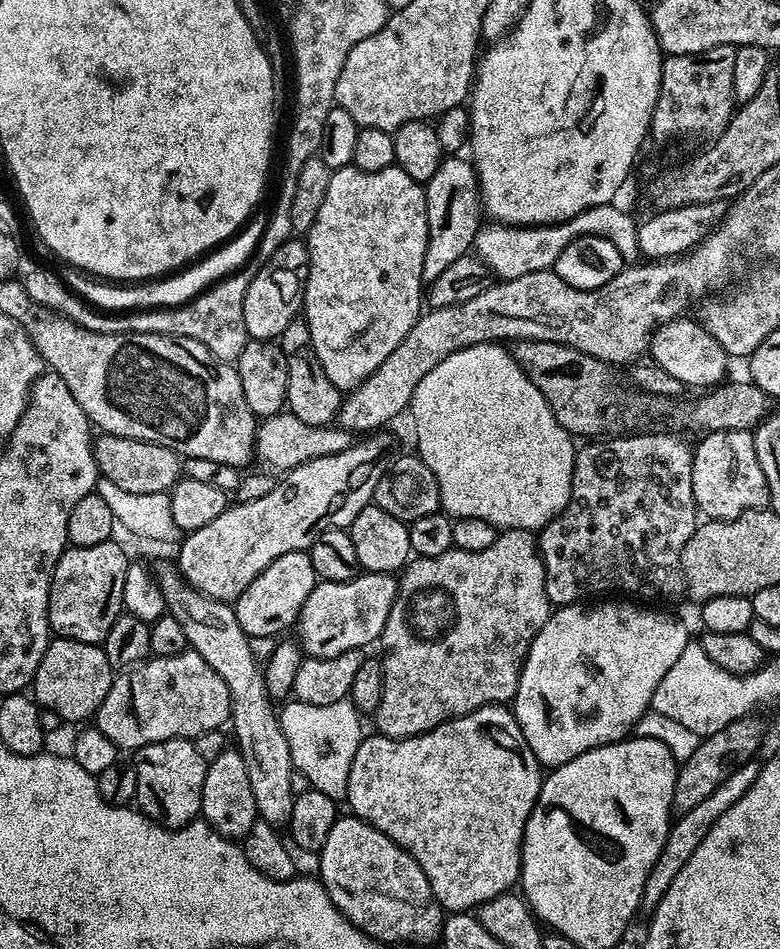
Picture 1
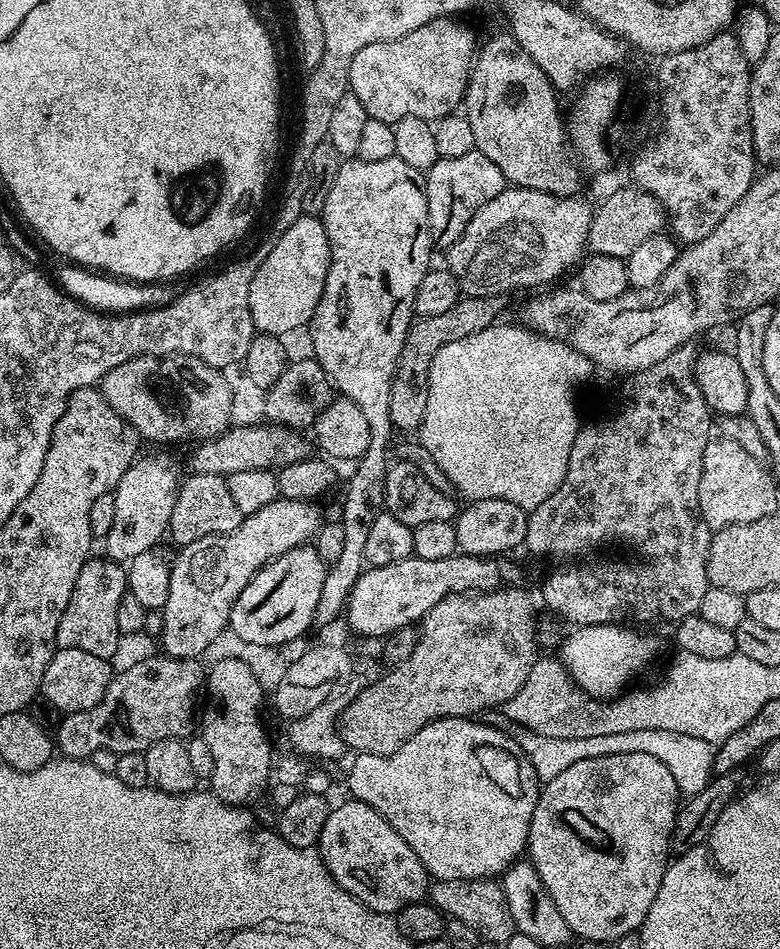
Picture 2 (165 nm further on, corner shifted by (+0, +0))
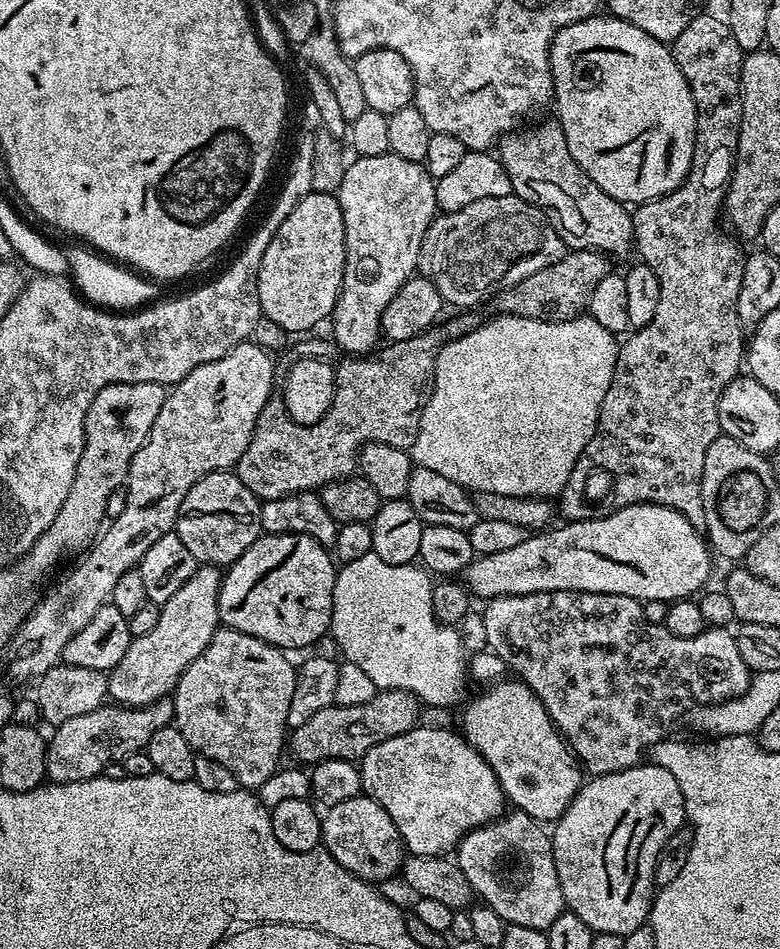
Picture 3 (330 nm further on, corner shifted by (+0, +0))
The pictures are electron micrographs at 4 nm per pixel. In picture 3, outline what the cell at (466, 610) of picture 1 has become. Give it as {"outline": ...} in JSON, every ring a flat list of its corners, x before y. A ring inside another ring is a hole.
{"outline":[[400,689,380,690,369,695,367,699,369,700,365,704,360,704,361,702,340,702,331,708,323,708,318,710,318,714,314,714,314,718,306,718,306,722,302,722,302,726,291,729,290,752,293,752,301,760,297,761,304,766,320,764,323,760,350,760,356,762,359,761,360,757,365,756,371,748,378,746,378,742,386,742,386,738,394,738,398,734,417,727,422,704,412,694,403,692]]}

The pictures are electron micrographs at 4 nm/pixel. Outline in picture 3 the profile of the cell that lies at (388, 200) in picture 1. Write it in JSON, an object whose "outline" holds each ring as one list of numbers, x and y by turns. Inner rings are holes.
{"outline":[[391,152,382,154,378,158,356,156,349,163,346,174,342,178,338,199,342,206,346,262,340,293,330,317,333,336,331,339,334,344,336,339,337,346,344,351,344,354,361,357,371,353,381,343,382,314,386,306,390,306,390,298,394,298,394,294,398,294,398,290,402,290,402,286,406,281,411,280,417,271,422,238,438,215,436,181,424,169,423,164,406,162,406,158,398,158]]}

